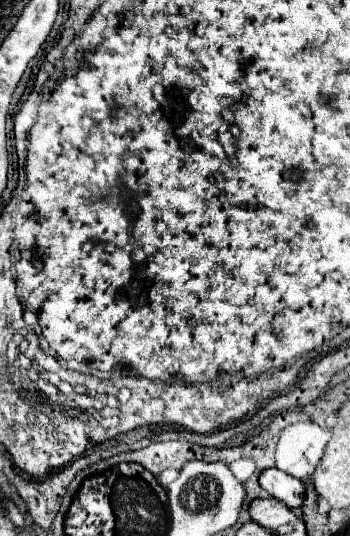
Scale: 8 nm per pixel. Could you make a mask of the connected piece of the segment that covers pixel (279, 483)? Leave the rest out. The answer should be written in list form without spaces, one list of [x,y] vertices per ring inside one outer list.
[[[267,468],[259,476],[259,484],[275,500],[287,504],[289,508],[299,508],[305,500],[305,484],[277,468]]]

